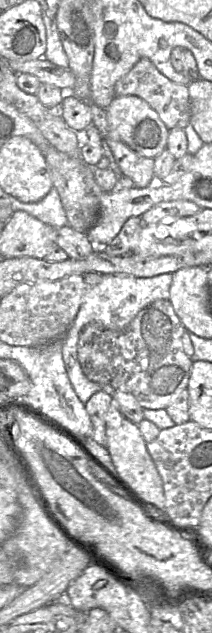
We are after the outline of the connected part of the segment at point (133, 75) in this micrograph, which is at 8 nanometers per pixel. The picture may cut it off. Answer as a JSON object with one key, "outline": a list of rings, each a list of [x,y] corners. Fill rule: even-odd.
{"outline":[[[141,58],[114,86],[116,95],[136,95],[145,100],[171,129],[185,129],[190,124],[190,97],[188,87],[164,76],[148,58]]]}

